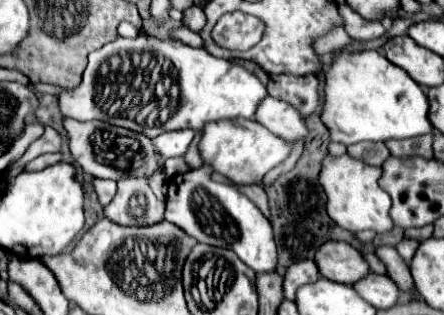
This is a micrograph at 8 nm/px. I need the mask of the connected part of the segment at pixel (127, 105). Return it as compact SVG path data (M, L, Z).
M139 35L137 39L117 37L117 41L111 41L101 49L91 51L87 69L83 73L83 81L79 83L79 87L63 91L59 95L59 105L65 117L77 121L99 119L109 125L127 127L131 131L147 135L149 139L155 139L157 135L173 129L189 127L197 131L211 121L237 117L253 119L265 95L269 95L267 87L257 79L257 75L253 75L239 63L213 57L205 49L193 49L181 41Z

